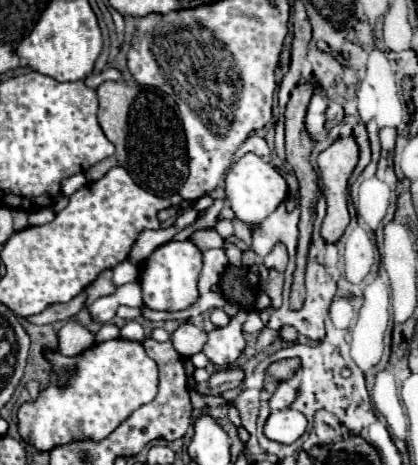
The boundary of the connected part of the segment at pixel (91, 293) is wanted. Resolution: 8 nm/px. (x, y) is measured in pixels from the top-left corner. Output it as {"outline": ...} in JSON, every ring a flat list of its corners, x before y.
{"outline":[[111,269,105,270,92,284,90,284,90,286,86,288,86,307,91,305,99,297,111,295,116,291,117,287,111,280,112,273]]}

